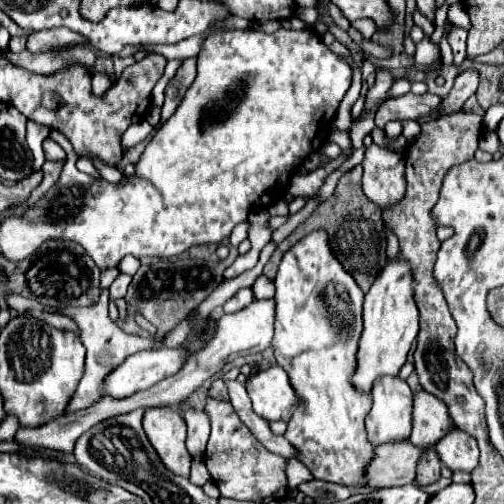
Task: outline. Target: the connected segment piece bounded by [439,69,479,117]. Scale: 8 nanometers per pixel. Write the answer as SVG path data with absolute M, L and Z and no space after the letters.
M477 69L461 71L455 79L451 93L443 98L443 111L439 117L450 115L453 111L461 109L463 103L477 91L477 87L479 87L479 71Z

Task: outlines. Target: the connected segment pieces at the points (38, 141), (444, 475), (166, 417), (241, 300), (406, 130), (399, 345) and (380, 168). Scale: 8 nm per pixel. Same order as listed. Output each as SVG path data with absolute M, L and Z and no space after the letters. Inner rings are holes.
M28 120L26 123L26 143L31 152L33 153L33 169L35 171L41 170L43 163L45 162L45 156L43 152L43 141L49 136L50 129Z
M449 468L442 469L440 479L430 486L423 487L423 490L427 491L429 495L434 495L435 493L439 492L441 489L444 489L449 484L451 484L452 474L453 473Z
M169 407L147 409L143 417L143 429L163 465L179 477L189 477L191 455L185 447L187 425L183 417Z
M249 287L239 289L239 291L237 291L237 293L223 305L223 311L225 311L225 313L241 311L241 309L247 307L251 301L253 301L253 293L251 293L251 289L249 289Z
M404 120L403 122L403 131L402 135L407 139L409 143L412 143L419 137L421 133L420 125L412 120ZM415 130L415 131L414 131Z
M403 259L389 261L381 271L381 277L371 285L363 303L363 333L359 339L357 367L351 375L351 383L359 393L371 393L375 379L391 375L395 377L407 361L411 343L417 337L419 311L413 301L413 277Z
M369 145L363 159L363 191L379 207L397 203L405 195L405 173L403 157L383 149L379 145Z

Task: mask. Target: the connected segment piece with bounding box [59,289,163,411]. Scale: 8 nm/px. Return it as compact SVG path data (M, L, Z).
M102 289L99 301L91 307L67 307L61 309L61 315L71 317L79 329L81 329L81 341L87 349L87 361L85 361L85 373L83 379L79 381L77 393L73 395L73 401L69 403L67 411L77 411L83 407L89 407L91 403L95 403L99 399L99 385L101 385L101 377L105 377L105 373L109 373L109 369L113 369L113 365L119 365L121 361L125 361L125 357L143 351L143 349L159 349L163 347L163 337L155 339L155 337L135 337L135 335L127 335L125 331L121 331L109 317L107 313L107 303L109 303L109 290Z

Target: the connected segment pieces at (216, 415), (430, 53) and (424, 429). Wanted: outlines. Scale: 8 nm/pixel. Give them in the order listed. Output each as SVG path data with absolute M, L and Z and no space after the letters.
M209 397L205 413L211 421L211 437L205 451L205 465L221 491L221 497L237 501L257 501L269 503L287 497L287 461L271 451L267 451L257 437L247 429L247 425L233 411L229 401Z
M426 37L416 44L414 61L417 64L432 65L440 56L438 47L429 38Z
M423 389L417 391L413 399L413 431L409 441L419 449L427 449L429 445L435 445L451 427L453 421L449 421L443 401Z

